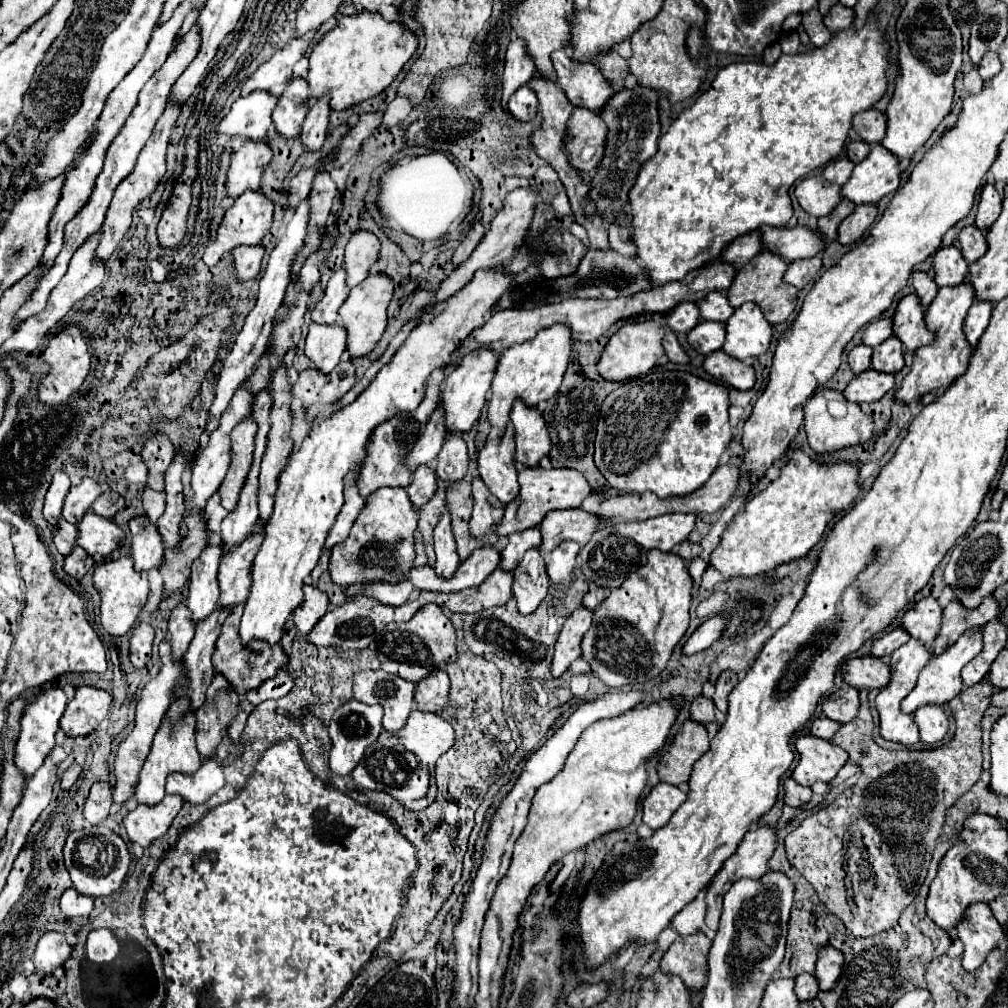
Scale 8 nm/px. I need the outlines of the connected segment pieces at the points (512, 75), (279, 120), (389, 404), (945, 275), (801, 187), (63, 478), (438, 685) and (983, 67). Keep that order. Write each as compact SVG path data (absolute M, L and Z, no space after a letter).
M512 39L506 51L506 69L504 69L504 79L502 79L502 109L508 113L506 109L506 101L510 97L510 93L514 93L518 87L526 85L530 81L530 77L534 77L536 69L532 59L526 55L526 47L524 41L520 39Z
M294 79L290 87L282 93L280 103L272 113L274 127L284 137L300 137L302 121L310 111L310 95L308 95L308 81Z
M500 265L496 269L480 269L474 279L462 287L458 293L448 297L446 301L440 301L432 305L426 311L438 311L430 317L422 315L418 325L412 329L408 339L402 343L402 347L394 353L394 357L376 373L374 381L352 401L350 405L334 411L330 417L318 417L310 421L310 429L302 445L290 453L290 461L286 463L286 469L278 477L278 489L276 489L276 503L274 513L270 521L266 523L266 535L264 543L254 559L252 565L252 589L244 607L242 623L240 623L240 639L246 645L250 639L264 639L268 643L278 643L282 637L282 627L288 619L288 615L302 603L302 587L304 579L312 573L312 569L318 563L318 557L322 553L324 541L328 537L328 531L340 513L340 507L344 503L344 487L346 487L346 475L350 471L360 471L362 461L368 453L370 433L382 423L390 421L398 413L412 413L422 403L422 397L426 393L426 379L432 375L434 369L448 371L452 369L452 353L462 345L466 337L470 337L472 331L482 327L486 323L486 315L496 309L496 303L500 297L510 289L514 281L514 275L506 273L506 265Z
M956 245L942 247L942 251L934 255L934 275L940 287L962 283L966 279L966 273L968 263Z
M822 175L802 179L796 185L794 195L800 207L816 219L822 215L830 215L834 207L840 203L840 187L834 183L828 183Z
M56 473L52 479L52 485L46 493L46 503L44 503L44 519L48 521L50 529L56 531L58 527L58 517L62 515L62 505L64 505L64 497L70 491L70 479L66 473Z
M434 671L430 677L418 683L416 695L418 711L440 713L450 703L450 679L444 671Z
M988 51L984 57L982 57L982 61L980 61L980 65L978 65L978 73L980 73L980 77L982 79L990 79L990 77L994 77L998 71L1000 71L1000 59L998 59L998 53L996 51Z

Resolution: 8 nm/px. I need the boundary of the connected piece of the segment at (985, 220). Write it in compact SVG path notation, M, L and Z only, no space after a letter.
M984 185L980 191L978 211L976 211L976 227L986 231L1002 211L1002 195L996 191L994 185Z

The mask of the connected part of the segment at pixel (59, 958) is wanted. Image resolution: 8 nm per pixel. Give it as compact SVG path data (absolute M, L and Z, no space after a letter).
M44 933L34 951L34 965L40 973L52 973L56 967L62 967L70 957L72 947L66 943L62 933Z

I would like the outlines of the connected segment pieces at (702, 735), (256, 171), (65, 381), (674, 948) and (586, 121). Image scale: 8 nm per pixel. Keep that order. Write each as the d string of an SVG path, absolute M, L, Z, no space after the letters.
M686 721L658 765L660 779L670 785L688 783L694 763L708 751L708 747L710 739L706 727L696 721Z
M244 141L244 145L234 153L226 191L230 197L238 197L248 189L260 189L262 169L270 163L270 147L262 141Z
M68 325L60 333L56 333L44 351L44 361L50 363L50 371L40 381L40 401L48 405L56 405L66 401L72 393L78 393L90 373L90 353L82 329L78 325Z
M704 933L678 935L660 961L660 973L682 977L688 991L702 991L706 985L706 957L712 939Z
M574 107L568 125L566 151L570 155L570 163L578 171L596 169L606 147L606 123L598 113Z

